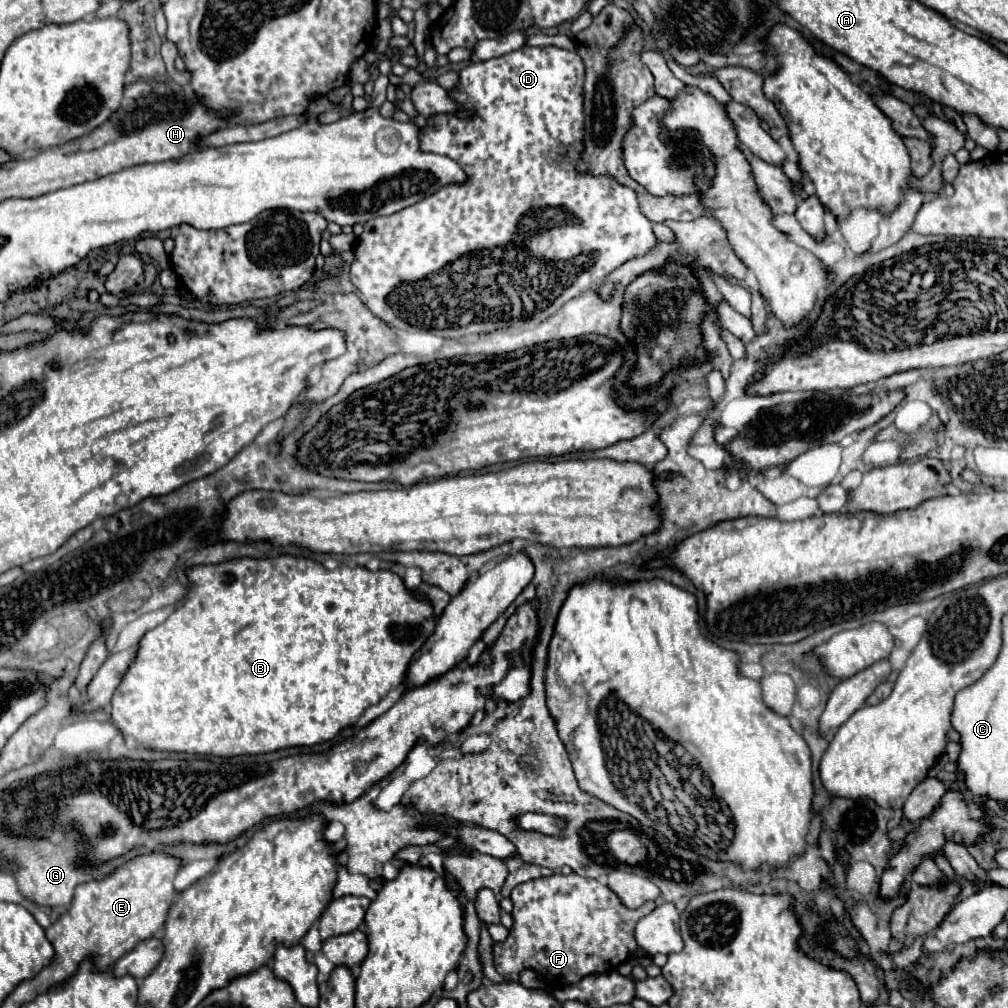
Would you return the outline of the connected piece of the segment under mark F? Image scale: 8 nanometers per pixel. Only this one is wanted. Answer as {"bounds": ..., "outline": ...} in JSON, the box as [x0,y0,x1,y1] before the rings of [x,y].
{"bounds":[492,873,656,987],"outline":[[[554,873],[550,877],[540,877],[528,883],[520,883],[520,887],[514,887],[510,899],[514,903],[514,909],[512,909],[514,925],[508,931],[508,937],[502,943],[494,943],[492,947],[496,971],[506,981],[510,979],[518,981],[520,973],[528,967],[536,971],[540,977],[544,977],[544,981],[548,981],[550,987],[560,987],[560,981],[578,983],[586,975],[608,973],[618,969],[618,965],[622,965],[628,957],[638,953],[636,939],[634,939],[636,923],[656,907],[654,901],[648,901],[638,909],[626,909],[612,889],[598,883],[596,879],[580,877],[576,873],[570,873],[570,875]]]}

